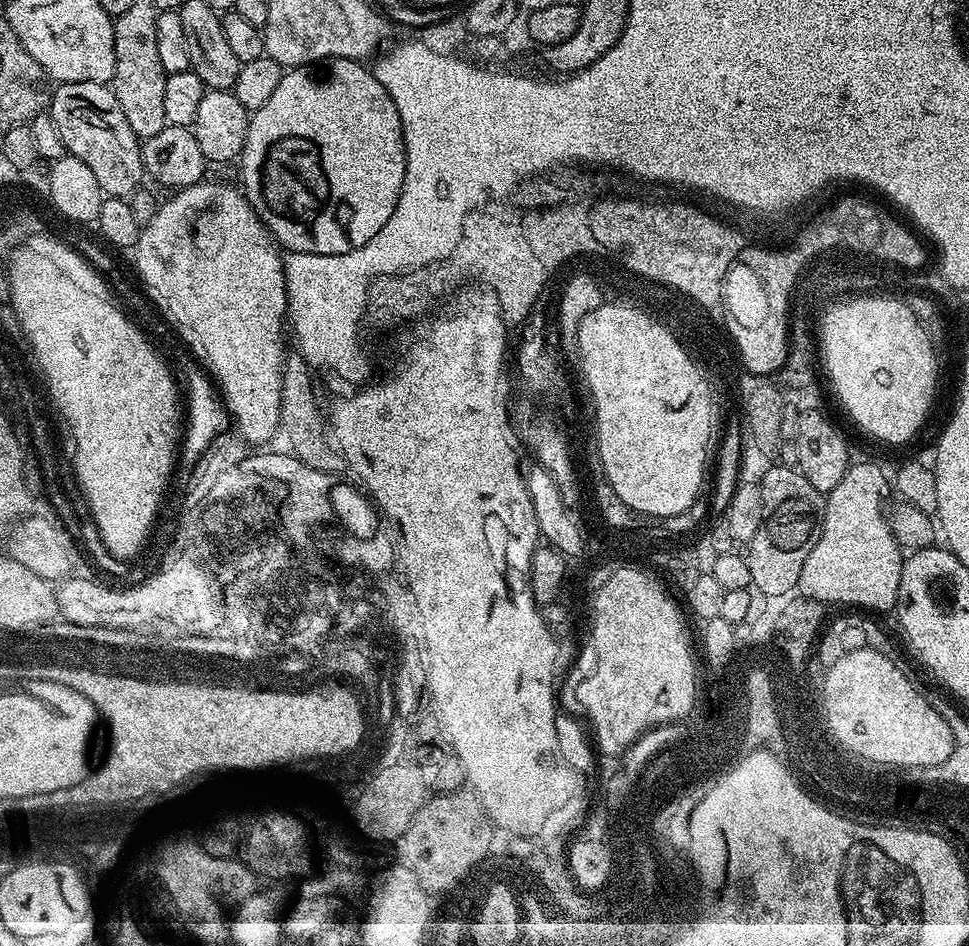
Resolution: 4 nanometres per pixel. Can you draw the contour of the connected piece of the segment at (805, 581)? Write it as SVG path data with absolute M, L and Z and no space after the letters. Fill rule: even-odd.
M853 463L848 469L846 470L846 474L842 478L842 482L838 482L838 486L834 486L834 490L832 492L827 493L826 499L824 501L824 521L822 522L822 534L818 538L818 542L814 542L814 550L810 550L810 558L806 558L806 562L802 565L802 574L800 575L800 583L798 585L798 592L799 595L802 596L809 596L811 600L816 600L820 603L822 606L828 606L828 604L853 604L853 609L856 610L871 610L873 613L876 612L888 612L891 613L893 609L896 607L896 599L898 598L898 586L902 582L902 566L904 565L906 556L905 553L902 551L900 547L900 543L896 541L895 535L894 535L894 528L893 525L890 523L889 517L886 515L886 508L884 512L884 495L887 494L887 492L890 492L890 480L888 477L888 480L886 477L884 477L884 472L882 469L879 468L876 464L856 464Z

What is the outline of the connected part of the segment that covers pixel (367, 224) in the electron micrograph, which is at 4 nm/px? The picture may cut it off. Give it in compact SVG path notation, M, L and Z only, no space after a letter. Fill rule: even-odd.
M329 59L319 70L309 70L307 67L294 68L285 71L284 76L274 89L274 94L266 98L261 108L251 113L248 121L248 133L244 148L240 151L240 180L244 196L249 206L258 214L258 218L268 228L273 240L281 249L289 248L293 254L309 252L310 254L346 254L350 250L358 250L366 246L382 226L386 226L390 214L394 214L394 206L398 206L400 191L404 189L406 174L406 154L404 152L404 131L398 114L398 106L394 106L394 98L386 94L386 86L378 82L375 71L365 66L359 60Z

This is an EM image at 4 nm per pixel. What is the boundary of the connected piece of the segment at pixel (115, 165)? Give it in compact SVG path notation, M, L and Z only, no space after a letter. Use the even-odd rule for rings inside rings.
M70 82L60 84L50 96L50 115L54 118L54 126L58 126L58 134L62 134L62 142L67 155L78 158L90 166L94 178L98 178L98 186L108 198L128 198L141 187L146 173L142 154L141 141L130 130L130 122L126 122L126 114L122 114L122 106L118 106L118 98L112 93L108 84L98 82Z

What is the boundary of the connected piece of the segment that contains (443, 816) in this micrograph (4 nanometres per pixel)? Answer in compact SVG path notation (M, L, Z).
M441 791L425 800L423 808L398 838L398 845L402 855L412 856L410 867L421 884L436 892L452 884L477 857L481 857L492 837L493 821L475 791Z

